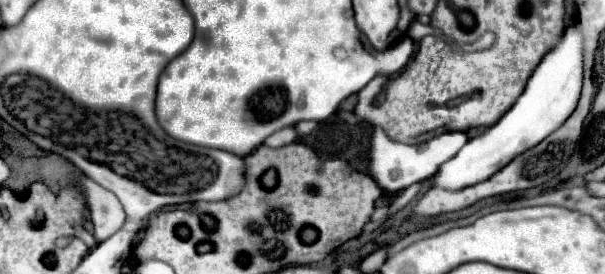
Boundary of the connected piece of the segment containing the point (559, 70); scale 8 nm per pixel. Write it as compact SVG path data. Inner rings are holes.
M569 26L561 42L549 54L545 54L543 62L529 78L525 92L519 96L513 108L497 124L471 138L457 156L443 162L443 166L439 166L437 174L431 178L431 186L443 190L461 190L465 186L473 186L475 182L483 182L497 170L505 168L517 154L523 154L525 150L537 146L537 142L545 140L553 130L557 130L571 116L579 100L583 76L581 46L583 38L579 30Z

